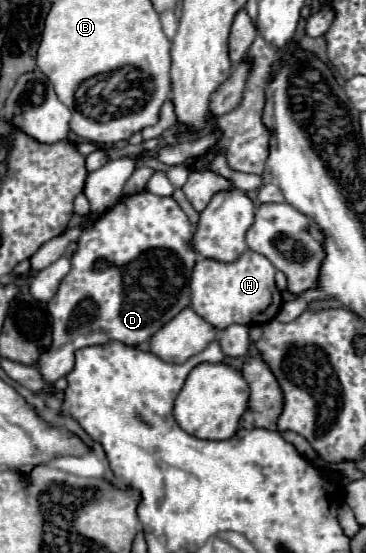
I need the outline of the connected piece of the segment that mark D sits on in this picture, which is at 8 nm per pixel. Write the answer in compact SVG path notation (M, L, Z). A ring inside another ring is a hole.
M147 190L131 194L131 196L123 196L113 208L109 208L105 214L101 214L97 220L93 220L87 228L83 228L83 232L81 232L81 236L77 240L77 252L71 258L71 270L61 280L61 286L59 286L59 292L55 294L55 298L47 304L51 316L53 316L53 346L45 354L41 354L41 362L37 364L41 374L45 374L45 378L49 378L49 382L55 382L61 376L67 376L75 366L75 352L79 348L85 348L85 346L105 344L105 342L111 342L111 340L123 342L127 346L139 346L141 342L147 342L153 336L153 330L159 330L161 326L165 326L165 322L169 322L169 318L177 316L183 308L187 308L189 306L189 274L193 272L195 258L197 258L197 252L191 246L191 238L193 238L191 222L185 216L185 212L179 208L179 204L173 198L155 196L155 194L147 192Z

